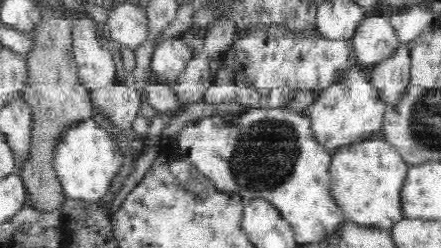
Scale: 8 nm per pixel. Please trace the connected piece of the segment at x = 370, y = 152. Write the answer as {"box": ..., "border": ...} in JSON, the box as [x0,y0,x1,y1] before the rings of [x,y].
{"box":[330,138,410,230],"border":[[[369,138],[341,148],[330,163],[330,192],[347,221],[362,228],[389,230],[406,218],[402,187],[410,164],[387,140]]]}

